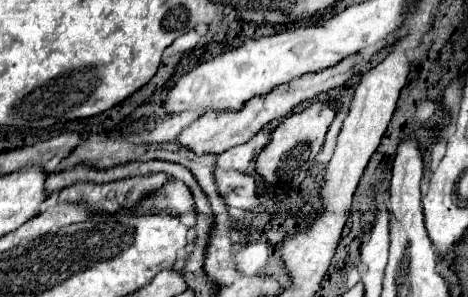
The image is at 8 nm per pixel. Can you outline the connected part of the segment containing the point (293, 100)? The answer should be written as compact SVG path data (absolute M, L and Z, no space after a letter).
M384 44L384 46L378 46L374 50L374 54L370 54L370 58L364 58L360 64L354 64L352 66L352 60L358 58L358 54L352 54L344 60L340 60L338 64L334 64L332 68L326 68L322 72L316 72L316 74L310 74L310 76L300 76L292 82L286 82L286 84L280 84L276 86L272 92L264 94L264 96L254 96L250 98L248 102L244 102L244 106L240 110L222 110L222 112L206 112L202 118L198 118L196 122L192 122L178 138L176 142L192 148L196 154L206 154L206 152L212 152L212 154L222 154L234 146L240 146L244 144L250 136L254 136L260 128L264 128L267 124L278 118L284 118L285 115L290 114L298 104L302 104L304 100L312 100L314 96L318 94L324 94L324 92L330 92L334 88L342 88L346 86L352 78L358 78L362 76L364 70L376 66L380 62L380 58L384 58L384 54L388 54L392 50L390 44Z

